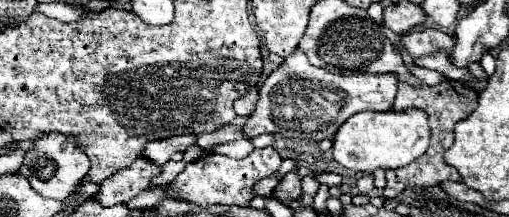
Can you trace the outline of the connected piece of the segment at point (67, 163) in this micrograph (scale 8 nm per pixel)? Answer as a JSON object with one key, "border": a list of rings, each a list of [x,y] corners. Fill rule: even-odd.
{"border":[[[44,134],[40,140],[34,142],[34,150],[26,152],[26,158],[20,166],[20,172],[28,178],[32,188],[44,198],[54,200],[66,200],[70,194],[74,194],[80,180],[88,174],[88,170],[90,170],[88,156],[74,144],[74,140],[68,140],[64,134]]]}

